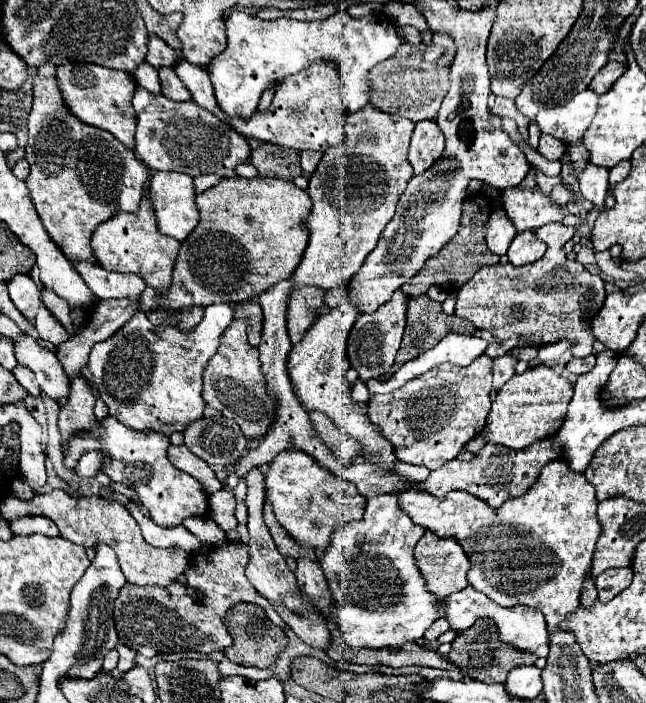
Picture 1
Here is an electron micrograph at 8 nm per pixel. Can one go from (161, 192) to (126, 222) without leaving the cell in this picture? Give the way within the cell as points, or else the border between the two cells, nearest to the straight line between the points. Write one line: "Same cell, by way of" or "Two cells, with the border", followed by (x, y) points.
Two cells, with the border (148, 185), (149, 196), (153, 203), (153, 212), (156, 214), (158, 231), (181, 242)

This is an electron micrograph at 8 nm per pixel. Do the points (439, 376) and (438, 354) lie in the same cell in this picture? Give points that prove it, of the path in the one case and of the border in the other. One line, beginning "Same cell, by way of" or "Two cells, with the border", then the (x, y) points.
Two cells, with the border (371, 395), (391, 393), (403, 387), (408, 381), (421, 377), (430, 369), (444, 363), (467, 367), (470, 363), (474, 362), (474, 359), (484, 354)

